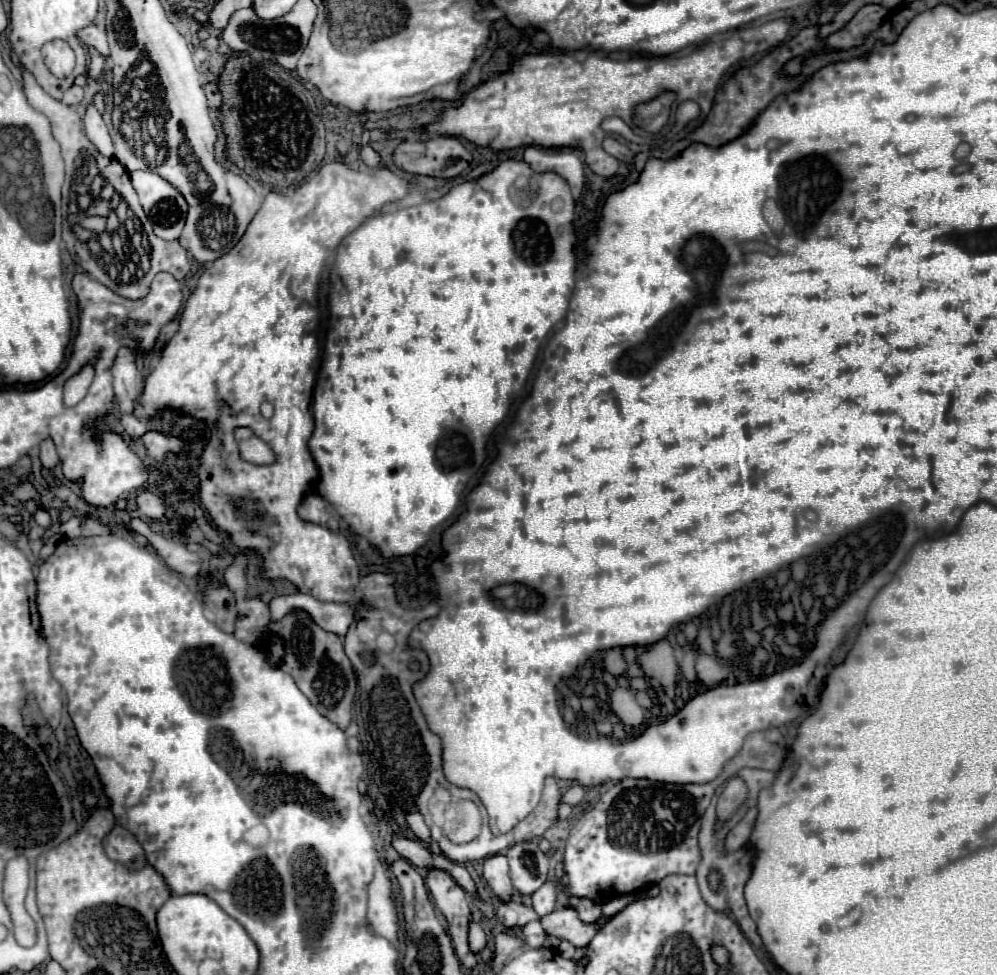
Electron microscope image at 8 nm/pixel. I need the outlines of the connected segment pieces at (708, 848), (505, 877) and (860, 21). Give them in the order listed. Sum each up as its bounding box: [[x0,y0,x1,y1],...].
[[697,836,761,948],[483,854,513,900],[827,4,887,48]]

